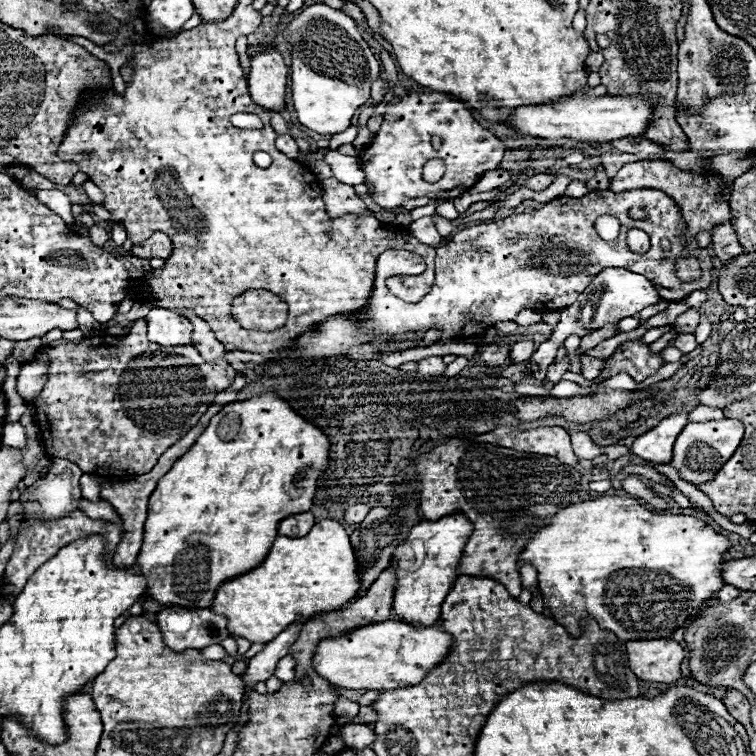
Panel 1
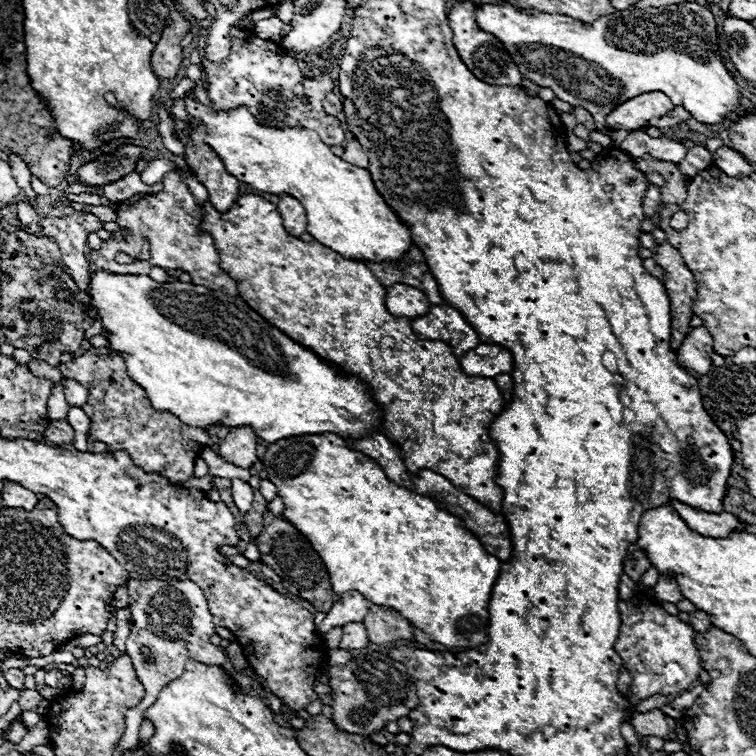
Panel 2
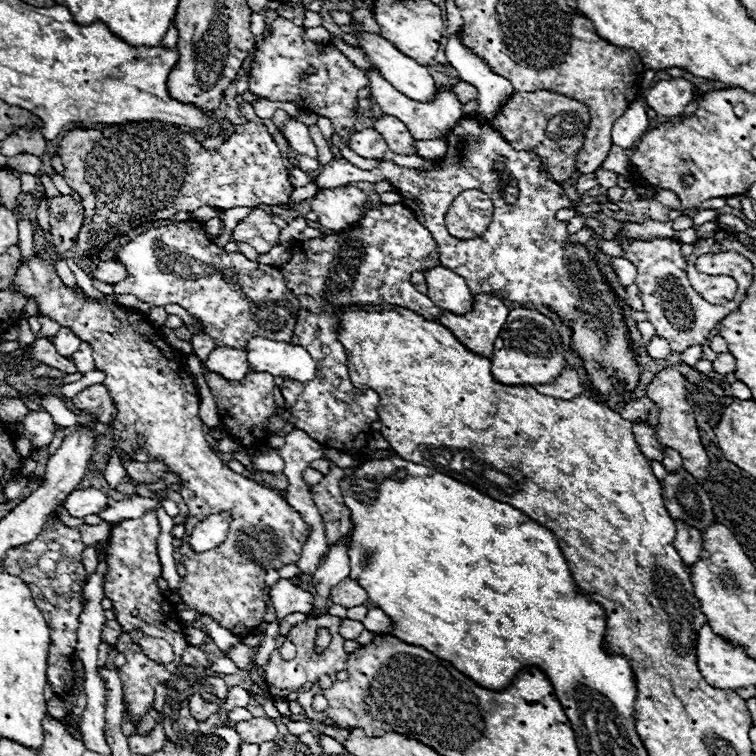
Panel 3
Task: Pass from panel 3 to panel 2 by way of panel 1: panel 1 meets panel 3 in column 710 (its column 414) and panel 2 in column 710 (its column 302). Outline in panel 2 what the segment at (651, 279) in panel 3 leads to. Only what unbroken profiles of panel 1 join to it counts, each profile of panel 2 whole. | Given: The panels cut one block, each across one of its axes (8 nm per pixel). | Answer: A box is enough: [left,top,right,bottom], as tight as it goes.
[676,326,714,374]

